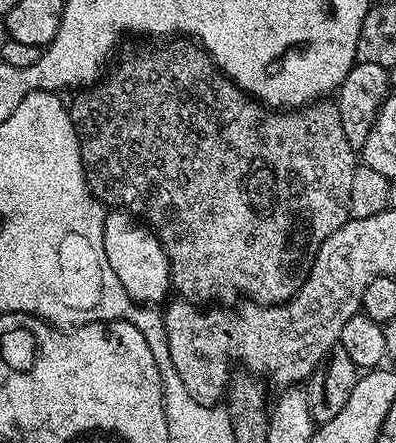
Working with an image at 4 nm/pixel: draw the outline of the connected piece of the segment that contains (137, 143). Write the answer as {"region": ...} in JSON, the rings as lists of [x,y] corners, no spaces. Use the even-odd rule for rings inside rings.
{"region":[[[174,37],[159,43],[162,43],[159,47],[142,47],[135,55],[124,56],[114,68],[109,68],[105,78],[93,87],[75,94],[78,96],[75,97],[74,104],[69,104],[68,110],[78,134],[86,184],[99,203],[110,209],[130,212],[158,236],[170,262],[173,290],[178,291],[181,298],[195,305],[218,305],[223,301],[230,301],[226,299],[237,300],[239,297],[252,303],[267,305],[287,303],[298,290],[314,254],[320,249],[320,245],[324,245],[324,241],[328,241],[324,233],[336,229],[340,221],[350,218],[352,173],[356,173],[360,163],[356,158],[356,148],[344,137],[344,125],[340,125],[340,113],[336,113],[337,102],[319,101],[307,103],[305,107],[297,109],[271,109],[245,91],[238,90],[221,70],[215,68],[213,59],[197,42],[186,37]]]}

